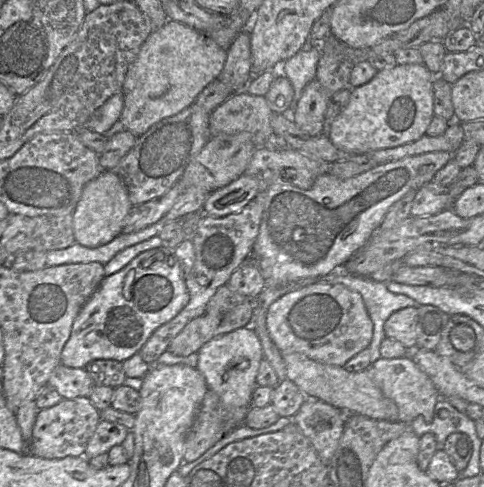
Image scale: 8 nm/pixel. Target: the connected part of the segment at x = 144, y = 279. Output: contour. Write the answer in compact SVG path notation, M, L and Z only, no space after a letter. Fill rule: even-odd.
M158 247L140 253L120 271L105 277L77 314L60 356L60 364L85 368L94 360L123 362L138 353L152 333L172 320L188 303L185 276L171 249Z

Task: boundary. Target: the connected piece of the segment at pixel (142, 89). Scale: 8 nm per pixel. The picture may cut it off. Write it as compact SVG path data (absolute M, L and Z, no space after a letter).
M168 19L158 30L152 31L142 44L136 59L128 68L122 86L124 106L119 121L124 125L125 130L138 137L155 123L173 116L191 105L199 93L219 76L227 52L204 33L171 19Z

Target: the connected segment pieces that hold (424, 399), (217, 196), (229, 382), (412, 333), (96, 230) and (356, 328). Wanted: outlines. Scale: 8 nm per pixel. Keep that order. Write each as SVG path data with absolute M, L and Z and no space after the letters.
M380 357L371 363L368 370L383 395L397 405L398 422L410 424L418 416L423 416L427 423L432 421L439 393L431 379L415 364L411 357L394 359Z
M243 173L228 185L211 192L201 213L211 217L224 217L240 211L263 188L255 177Z
M243 327L216 337L198 351L197 369L208 389L214 391L227 409L250 407L260 362L263 360L261 342L252 327Z
M406 307L391 314L384 324L384 334L387 338L399 341L408 350L417 349L417 307Z
M114 170L103 171L84 186L72 213L75 242L88 248L109 243L121 233L123 221L131 208L127 188L121 177Z
M315 282L276 300L267 310L266 326L282 354L300 353L338 367L367 348L373 336L373 324L361 295L342 284L327 282Z

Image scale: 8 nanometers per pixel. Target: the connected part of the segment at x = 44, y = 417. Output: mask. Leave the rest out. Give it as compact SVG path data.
M88 397L62 399L50 408L38 410L27 451L32 455L47 459L83 456L88 441L93 436L100 420L100 411Z

